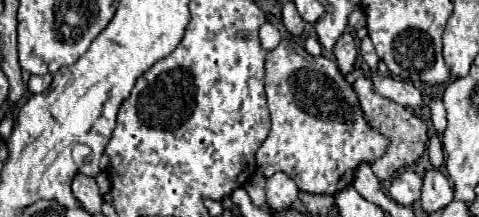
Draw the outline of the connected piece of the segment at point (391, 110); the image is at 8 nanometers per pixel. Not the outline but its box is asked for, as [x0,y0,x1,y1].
[353,75,429,183]

